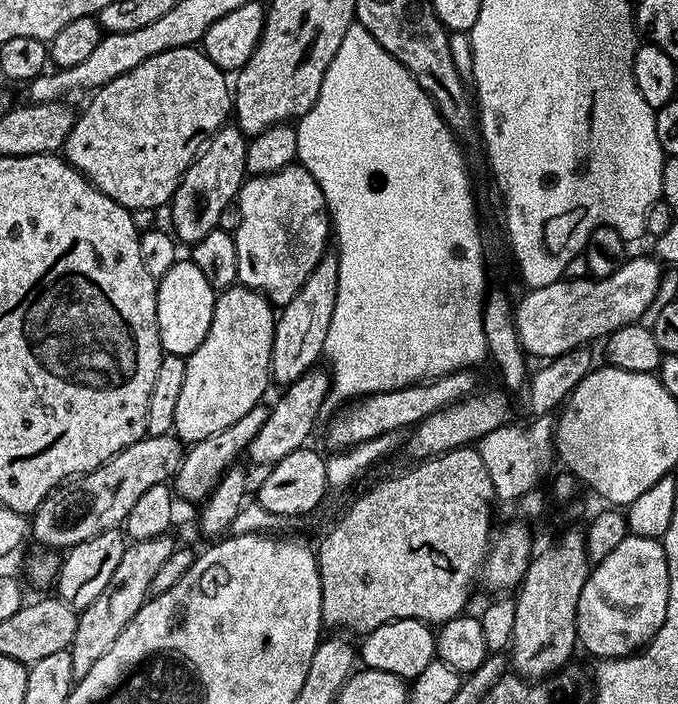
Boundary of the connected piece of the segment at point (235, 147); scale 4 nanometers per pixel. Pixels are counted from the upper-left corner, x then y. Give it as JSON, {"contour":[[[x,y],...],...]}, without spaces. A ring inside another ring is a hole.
{"contour":[[[225,126],[204,145],[199,156],[186,170],[170,201],[171,231],[181,245],[191,246],[206,238],[222,218],[222,210],[239,197],[246,179],[246,150],[248,140],[236,126]]]}

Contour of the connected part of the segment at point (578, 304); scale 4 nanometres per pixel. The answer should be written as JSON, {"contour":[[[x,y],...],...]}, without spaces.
{"contour":[[[648,255],[649,257],[635,256],[625,260],[624,265],[609,276],[582,280],[561,278],[550,286],[525,291],[526,294],[521,298],[520,304],[518,300],[514,308],[517,337],[523,351],[532,358],[533,356],[544,356],[540,358],[561,356],[575,348],[591,345],[591,340],[603,341],[614,330],[618,330],[622,326],[643,321],[649,315],[653,305],[657,303],[656,295],[660,292],[662,264],[651,255]]]}

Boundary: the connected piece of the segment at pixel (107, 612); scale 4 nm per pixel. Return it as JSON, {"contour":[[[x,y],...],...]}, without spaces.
{"contour":[[[165,534],[154,538],[146,538],[145,541],[133,540],[125,547],[118,566],[114,569],[114,575],[110,577],[110,582],[102,589],[102,594],[90,602],[77,615],[76,629],[72,639],[72,647],[67,649],[70,654],[70,662],[74,662],[74,681],[81,680],[86,674],[90,674],[90,666],[118,642],[118,634],[126,630],[128,623],[138,614],[138,610],[149,599],[154,574],[158,574],[158,569],[174,554],[178,547],[177,541],[171,540],[171,535]]]}

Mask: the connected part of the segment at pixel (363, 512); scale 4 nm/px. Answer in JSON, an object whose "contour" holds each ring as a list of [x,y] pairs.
{"contour":[[[472,446],[429,456],[411,466],[409,472],[388,476],[366,489],[341,514],[336,528],[325,534],[320,548],[318,544],[316,562],[322,586],[322,621],[332,630],[367,634],[395,620],[422,620],[439,626],[467,609],[464,607],[472,583],[481,575],[494,532],[492,502],[497,497],[490,475]]]}

